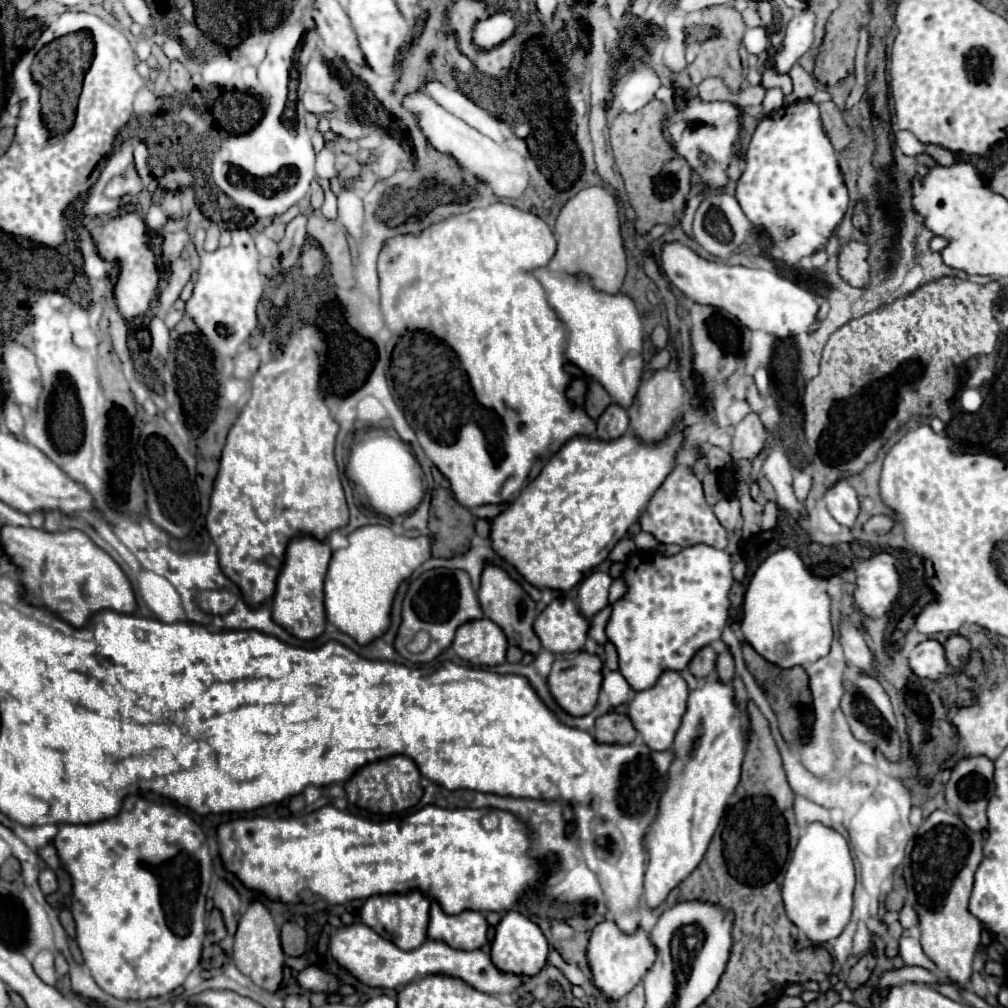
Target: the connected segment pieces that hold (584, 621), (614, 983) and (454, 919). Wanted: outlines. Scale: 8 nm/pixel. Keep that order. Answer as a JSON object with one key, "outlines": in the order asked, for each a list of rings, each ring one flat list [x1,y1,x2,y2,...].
{"outlines":[[[556,597,534,623,542,647,556,655,580,651,588,639,588,629,590,619,568,597]],[[606,919,594,927,586,955,592,967,594,985,610,999,622,999,636,983,642,981,644,973,656,959,656,949,650,941,650,933,644,927,638,927,632,935,626,935,614,921]],[[434,899,430,905,428,937,446,941,454,949,480,949,488,943,488,921,480,911,462,911,448,915]]]}

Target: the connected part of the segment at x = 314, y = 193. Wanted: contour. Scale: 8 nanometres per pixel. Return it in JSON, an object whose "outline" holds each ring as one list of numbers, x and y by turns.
{"outline":[[312,181,312,191,310,191,310,207,312,207,312,211,320,209,322,201,324,201,324,189,322,189,322,185,318,181]]}

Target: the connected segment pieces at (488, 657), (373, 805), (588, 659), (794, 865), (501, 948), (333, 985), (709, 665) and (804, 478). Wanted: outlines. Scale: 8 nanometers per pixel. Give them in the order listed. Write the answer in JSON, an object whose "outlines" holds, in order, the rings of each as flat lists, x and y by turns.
{"outlines":[[[482,617,466,621,458,627,454,651,474,665,498,665,506,659,506,635,494,621]],[[396,755,396,757,388,757,376,763,368,763,364,767,360,767,346,783,346,797,352,805,368,809,372,813,380,813,380,815,392,815,392,813,400,813,404,809,414,807,420,797,422,797,422,785,420,785,420,771,414,765,414,761,410,757,404,755]],[[580,651,576,653,576,657,556,657,552,663,552,671,548,675,548,685,550,691,554,695,554,699,558,701,558,705,568,711,570,715,586,715,594,709,596,701,598,701,598,693,600,693,600,685,602,685,602,659,598,655]],[[810,823,800,837,784,877,782,899,790,921,806,933,812,943,826,943,842,933,852,913,854,865,848,841,822,823]],[[508,911,502,921,496,927,496,937,492,941,492,951,490,957,494,965,502,971,512,971,512,973,524,973,524,975,536,975,548,957,548,941,542,933,542,929,528,919,526,915,518,911]],[[308,965,302,971,298,971,294,975,296,983,304,989,304,991,314,991,314,993,336,993,340,987,340,979,326,971,320,965]],[[706,645,692,657,688,669,696,679,704,679,714,671,714,665,716,665,716,651,710,645]],[[804,469,804,471,796,471,794,475,794,493,798,497,798,501,804,501,808,491,810,491,810,485,812,485,812,475]]]}

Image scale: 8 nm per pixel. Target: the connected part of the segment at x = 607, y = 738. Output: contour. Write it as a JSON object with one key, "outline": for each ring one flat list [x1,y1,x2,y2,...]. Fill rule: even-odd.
{"outline":[[616,711,600,715,596,719,594,729,596,729,594,731,596,741,602,741,602,743,632,743,638,739,638,731,634,729,630,717,620,715]]}

